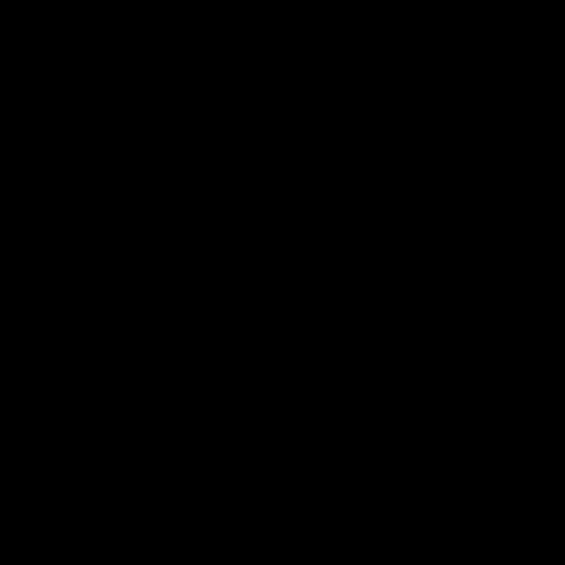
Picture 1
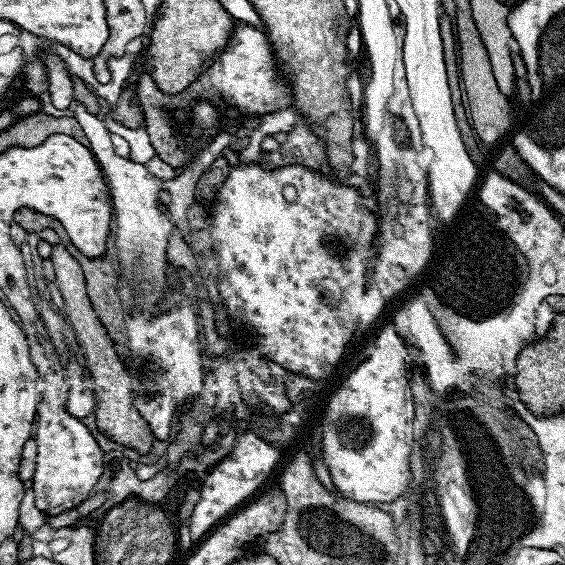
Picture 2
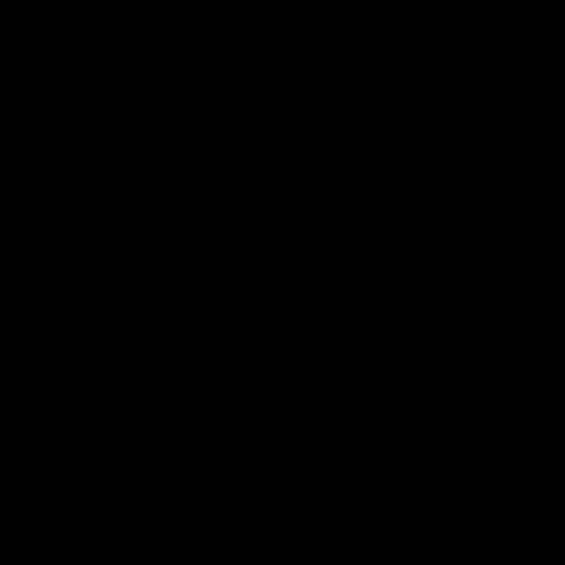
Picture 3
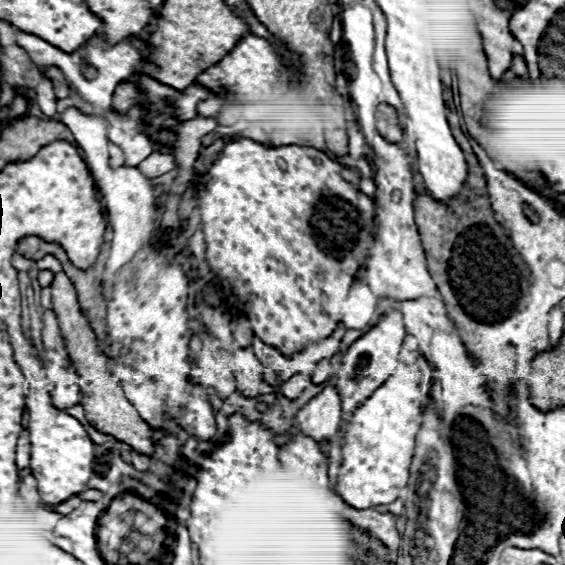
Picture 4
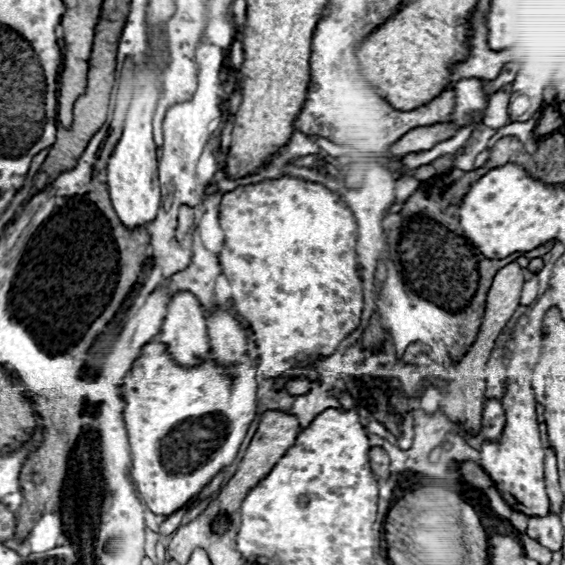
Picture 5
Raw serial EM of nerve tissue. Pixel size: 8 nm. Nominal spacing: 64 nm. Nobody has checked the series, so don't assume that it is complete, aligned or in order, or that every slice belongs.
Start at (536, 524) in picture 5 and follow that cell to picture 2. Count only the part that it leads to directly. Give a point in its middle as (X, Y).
(31, 518)

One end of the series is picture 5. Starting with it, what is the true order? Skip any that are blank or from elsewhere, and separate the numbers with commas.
5, 2, 4

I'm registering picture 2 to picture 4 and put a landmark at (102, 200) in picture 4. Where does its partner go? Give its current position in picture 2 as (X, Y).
(104, 186)

